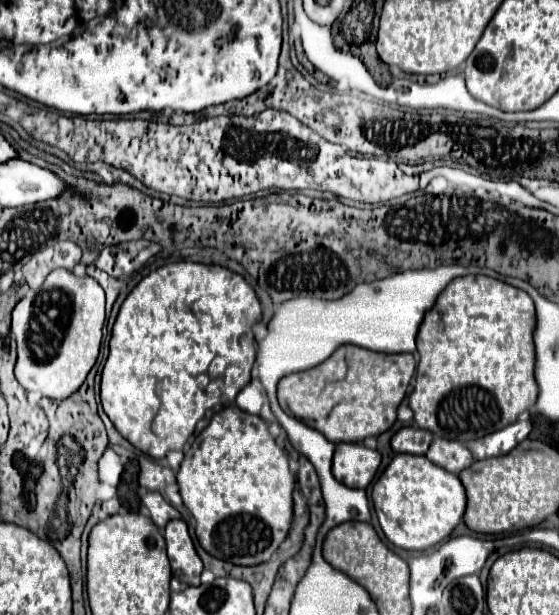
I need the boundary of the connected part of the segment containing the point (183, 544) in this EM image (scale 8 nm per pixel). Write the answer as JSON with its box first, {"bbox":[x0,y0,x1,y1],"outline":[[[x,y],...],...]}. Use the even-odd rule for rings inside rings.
{"bbox":[165,519,203,585],"outline":[[[173,519],[165,527],[167,555],[171,561],[171,573],[187,585],[199,585],[203,563],[193,547],[187,525],[183,519]]]}

